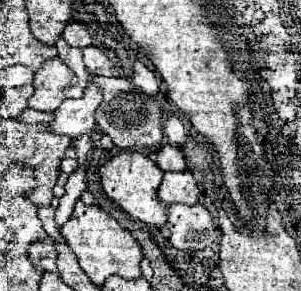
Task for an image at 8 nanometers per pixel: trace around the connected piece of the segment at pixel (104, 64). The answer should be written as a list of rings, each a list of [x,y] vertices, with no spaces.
[[[87,47],[83,49],[83,61],[85,61],[85,67],[89,73],[93,75],[107,75],[107,77],[113,77],[113,65],[111,61],[97,49],[97,47]]]

